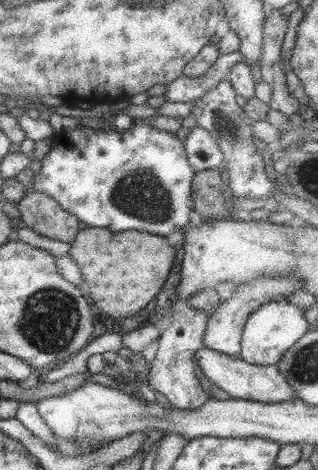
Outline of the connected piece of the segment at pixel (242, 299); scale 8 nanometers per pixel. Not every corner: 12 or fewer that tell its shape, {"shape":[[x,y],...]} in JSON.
{"shape":[[293,274],[257,278],[208,316],[202,346],[237,357],[249,314],[283,300]]}

